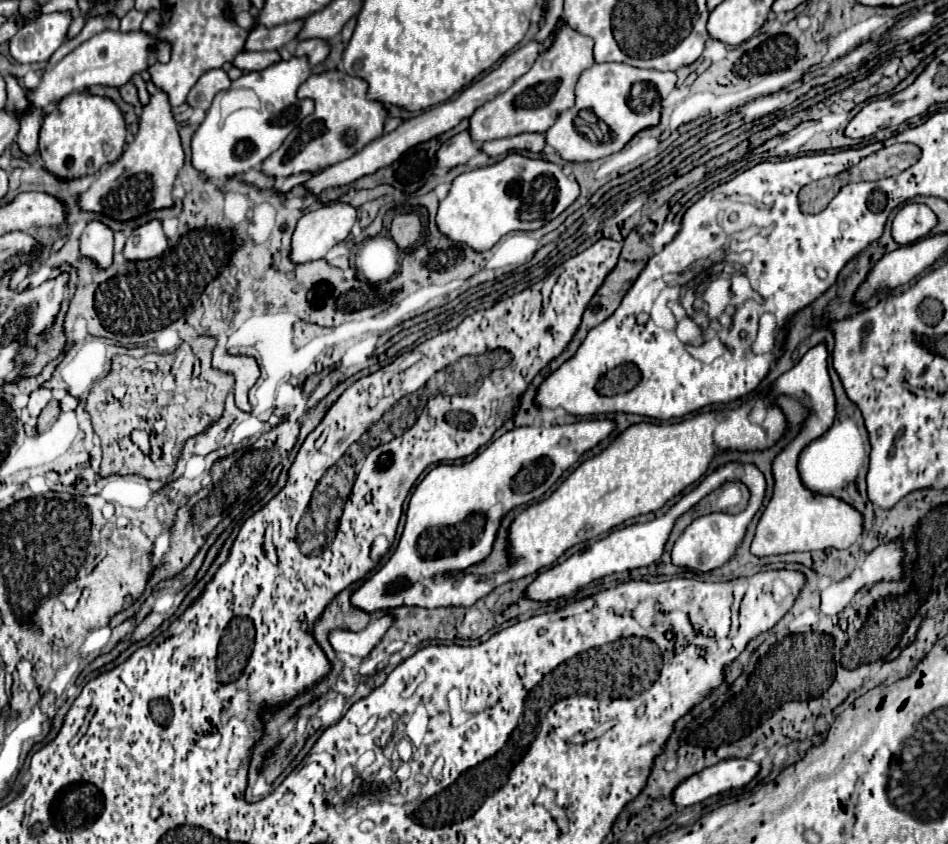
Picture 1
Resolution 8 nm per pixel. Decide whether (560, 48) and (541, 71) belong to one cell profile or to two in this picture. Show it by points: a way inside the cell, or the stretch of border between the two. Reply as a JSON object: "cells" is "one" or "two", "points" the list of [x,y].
{"cells":"one","points":[[558,62],[547,75]]}

